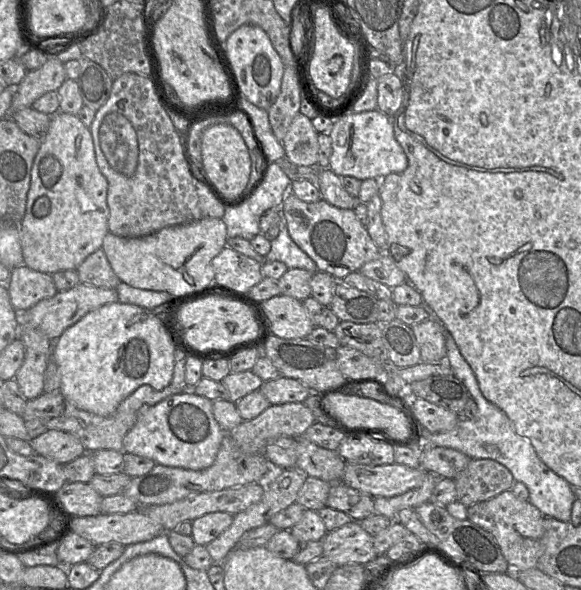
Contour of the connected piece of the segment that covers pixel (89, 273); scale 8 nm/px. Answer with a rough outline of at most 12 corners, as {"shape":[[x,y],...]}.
{"shape":[[98,249],[77,268],[80,283],[116,289],[121,280]]}

